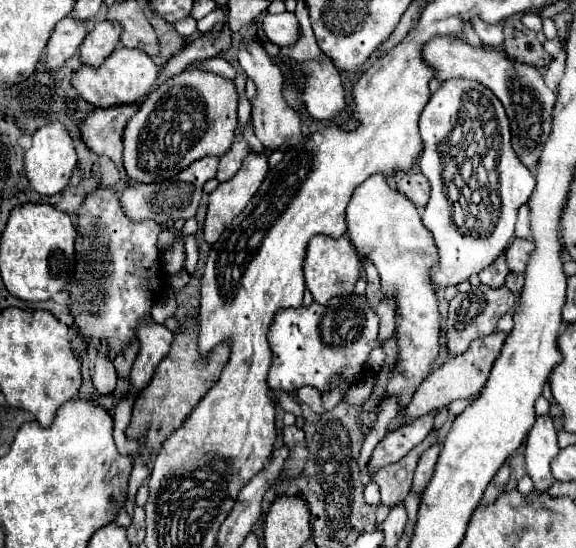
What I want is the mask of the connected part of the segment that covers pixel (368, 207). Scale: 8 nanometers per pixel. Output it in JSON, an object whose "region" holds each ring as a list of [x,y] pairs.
{"region":[[[381,173],[371,175],[355,189],[347,207],[347,235],[353,247],[379,269],[383,291],[397,295],[397,309],[401,313],[397,327],[399,363],[387,391],[389,395],[399,395],[401,407],[405,407],[419,383],[431,373],[431,363],[439,353],[441,315],[435,287],[429,281],[429,269],[437,263],[433,237],[429,237],[429,231],[423,227],[419,209],[399,189],[393,189]]]}

